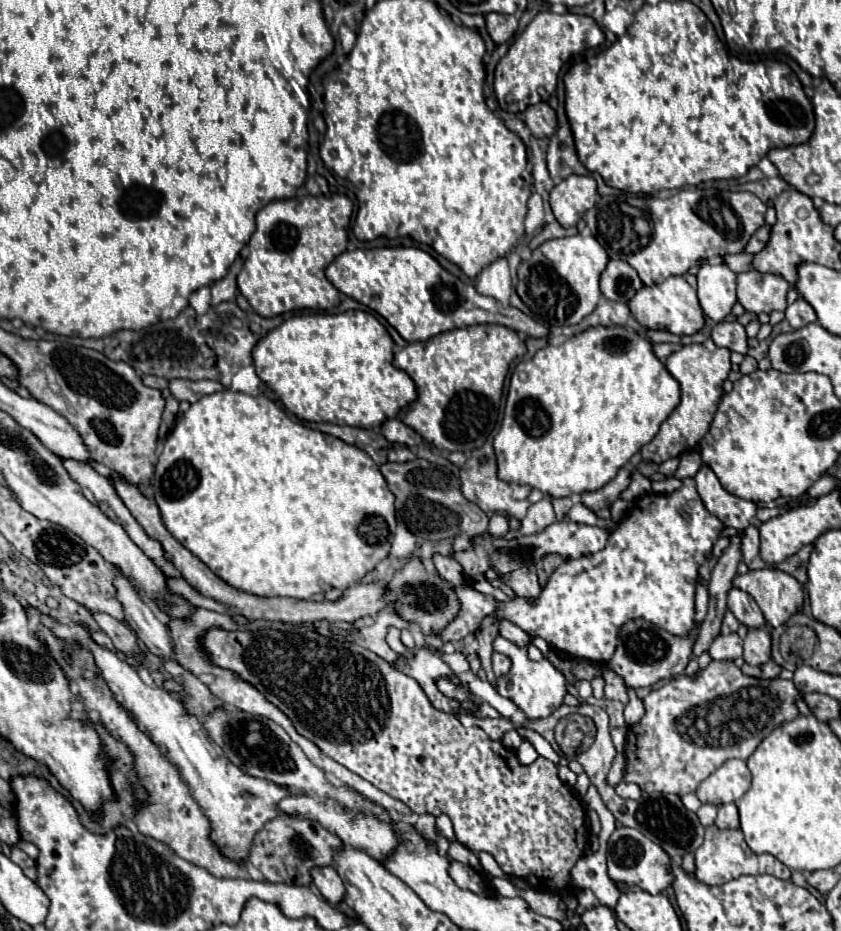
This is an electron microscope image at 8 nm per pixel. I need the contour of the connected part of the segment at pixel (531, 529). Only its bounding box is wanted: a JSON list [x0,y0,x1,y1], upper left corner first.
[521,499,555,535]

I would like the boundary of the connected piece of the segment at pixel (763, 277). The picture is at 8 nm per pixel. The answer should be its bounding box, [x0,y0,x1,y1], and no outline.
[737,269,789,313]

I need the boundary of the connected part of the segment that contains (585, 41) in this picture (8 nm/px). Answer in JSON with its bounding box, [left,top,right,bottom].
[495,11,605,113]

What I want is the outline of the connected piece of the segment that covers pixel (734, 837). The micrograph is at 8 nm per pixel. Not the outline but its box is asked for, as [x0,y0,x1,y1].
[695,825,791,885]

